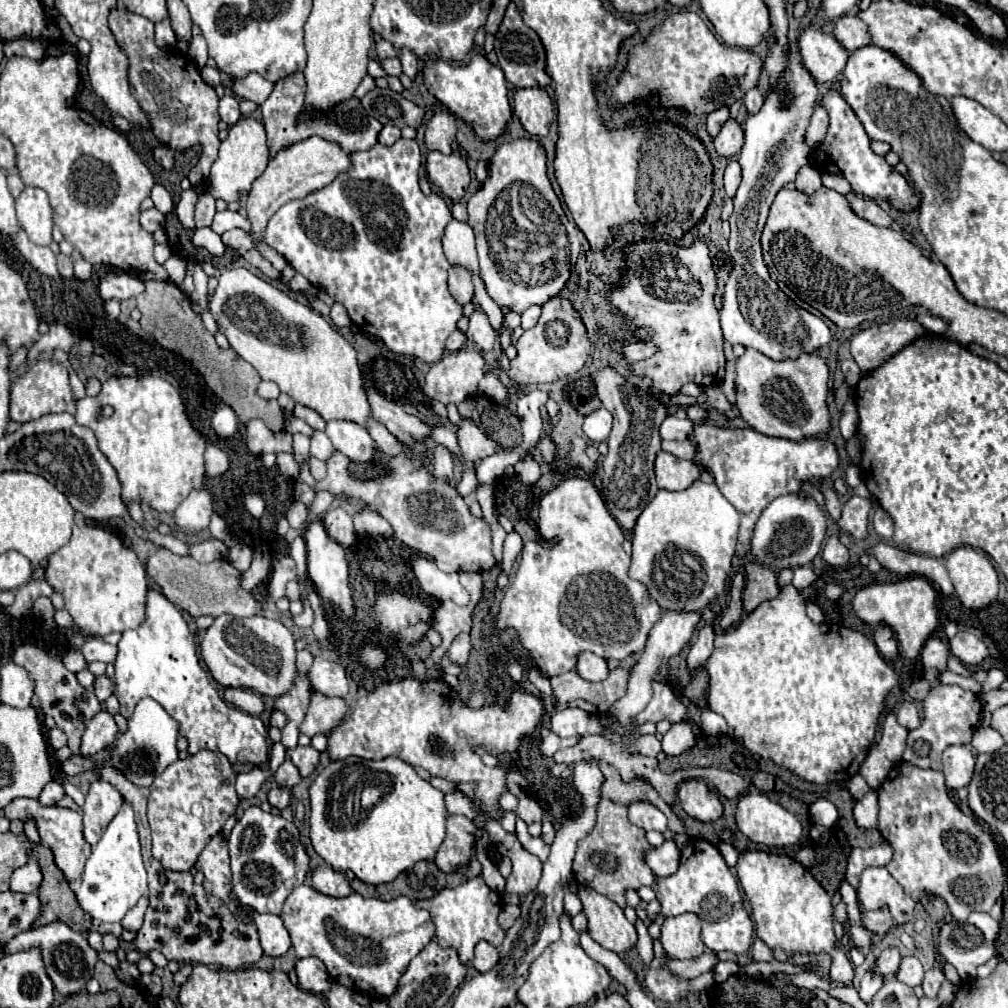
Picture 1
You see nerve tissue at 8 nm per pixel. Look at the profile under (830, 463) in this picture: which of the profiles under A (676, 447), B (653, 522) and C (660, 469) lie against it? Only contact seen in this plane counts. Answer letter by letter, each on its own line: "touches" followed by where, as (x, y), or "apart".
A: touches (696, 448)
B: touches (736, 509)
C: touches (705, 469)

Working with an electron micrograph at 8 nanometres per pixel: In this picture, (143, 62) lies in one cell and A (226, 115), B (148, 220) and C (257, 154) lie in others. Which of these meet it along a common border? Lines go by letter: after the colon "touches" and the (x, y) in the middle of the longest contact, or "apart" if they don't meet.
A: touches (218, 110)
B: apart
C: touches (213, 162)

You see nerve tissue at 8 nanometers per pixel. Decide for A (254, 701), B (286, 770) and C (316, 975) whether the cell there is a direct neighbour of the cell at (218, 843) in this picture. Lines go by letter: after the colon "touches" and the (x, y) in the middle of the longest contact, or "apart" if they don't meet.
A: apart
B: apart
C: apart

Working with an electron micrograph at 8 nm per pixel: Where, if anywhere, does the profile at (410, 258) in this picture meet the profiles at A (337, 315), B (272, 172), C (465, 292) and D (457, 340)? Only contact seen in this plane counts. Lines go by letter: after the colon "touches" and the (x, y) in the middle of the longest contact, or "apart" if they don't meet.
A: touches (345, 310)
B: touches (292, 200)
C: touches (449, 289)
D: touches (447, 338)

